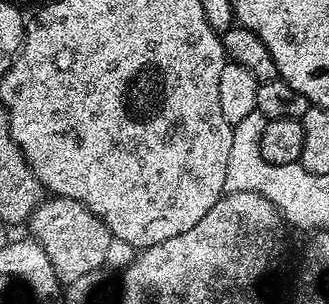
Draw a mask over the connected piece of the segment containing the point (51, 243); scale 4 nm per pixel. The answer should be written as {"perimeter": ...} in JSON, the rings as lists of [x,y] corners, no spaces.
{"perimeter":[[[49,196],[41,201],[36,212],[30,218],[32,232],[30,237],[41,245],[46,255],[50,257],[60,277],[61,282],[67,283],[74,279],[82,279],[82,275],[100,273],[103,270],[104,260],[114,246],[112,232],[78,199]]]}

